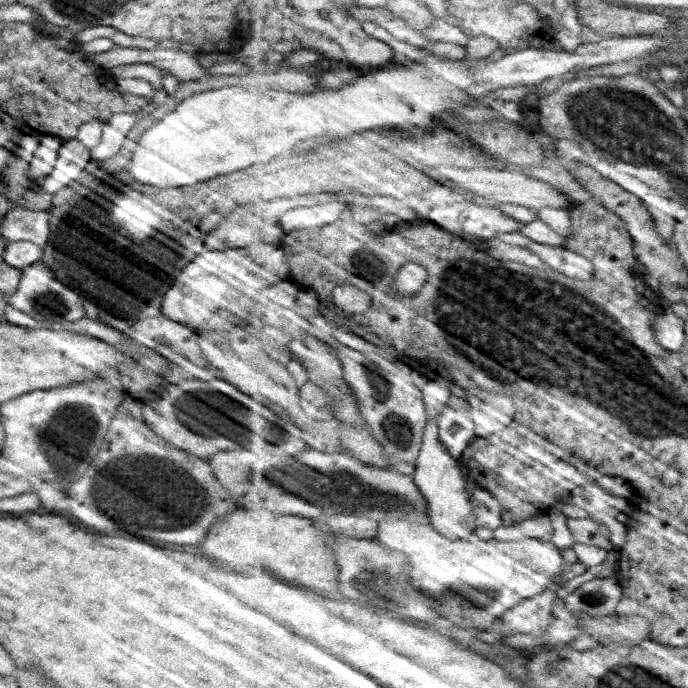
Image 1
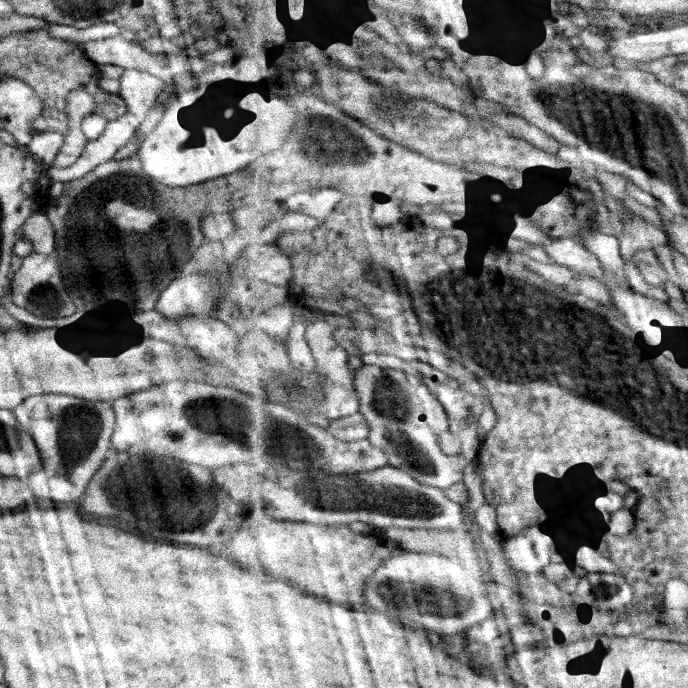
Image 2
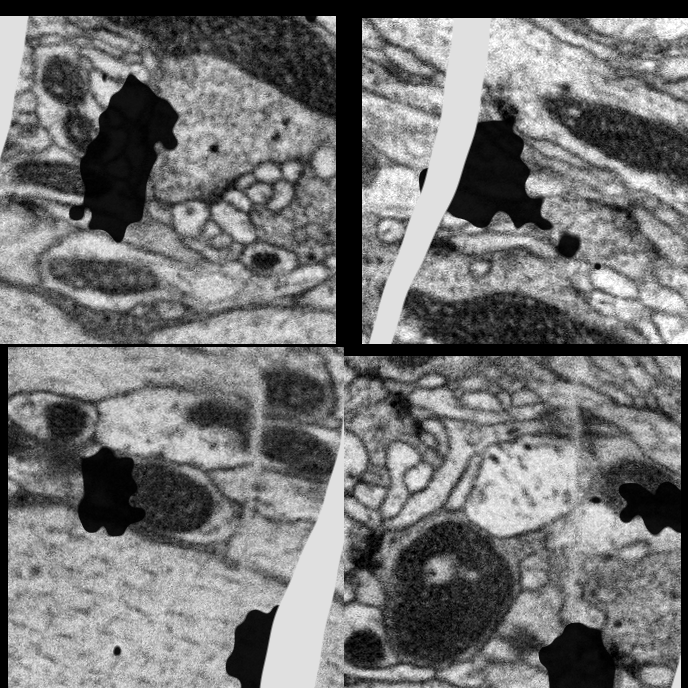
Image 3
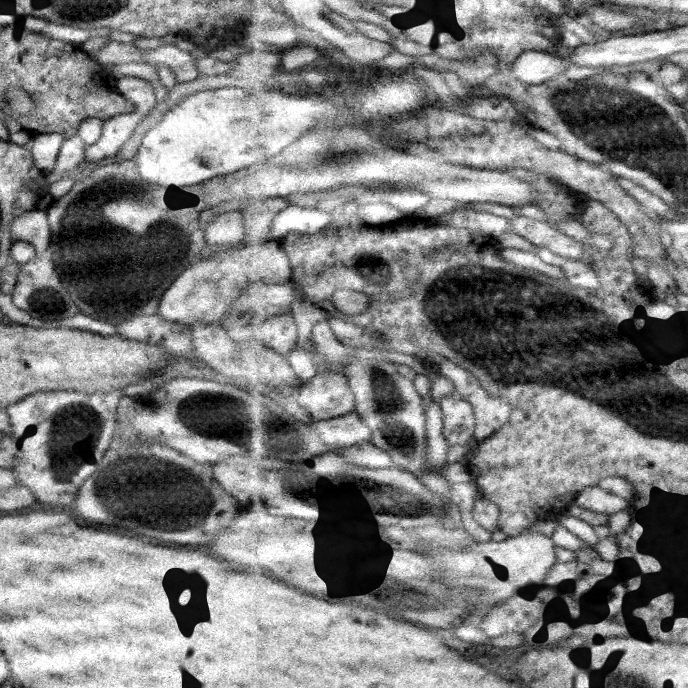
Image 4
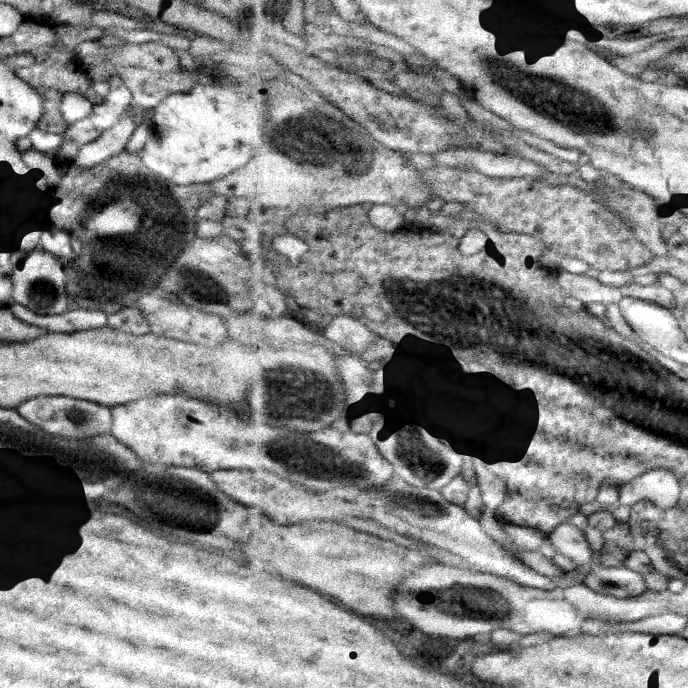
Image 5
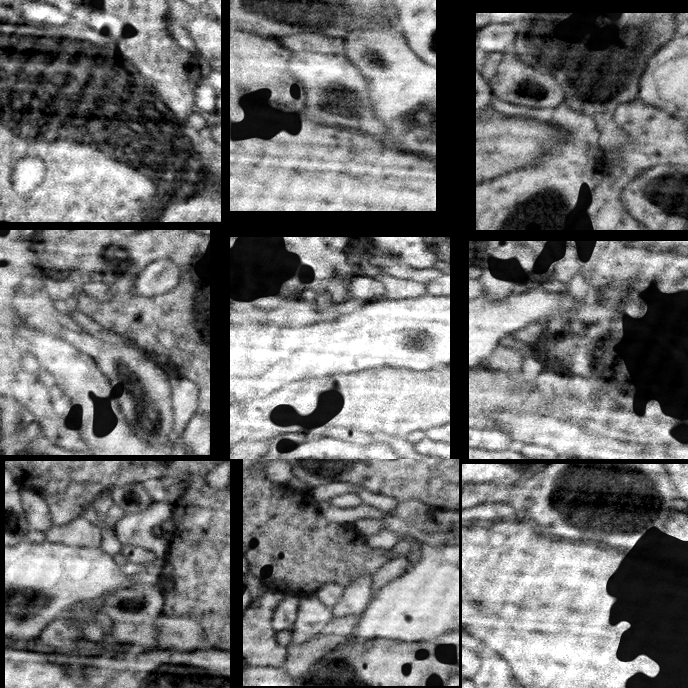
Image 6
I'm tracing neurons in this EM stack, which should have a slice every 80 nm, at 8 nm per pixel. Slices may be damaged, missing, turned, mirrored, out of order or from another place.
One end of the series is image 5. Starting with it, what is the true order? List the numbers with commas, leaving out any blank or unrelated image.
5, 3, 2, 4, 1, 6

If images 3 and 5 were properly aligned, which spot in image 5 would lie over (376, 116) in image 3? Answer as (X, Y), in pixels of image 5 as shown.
(375, 103)

